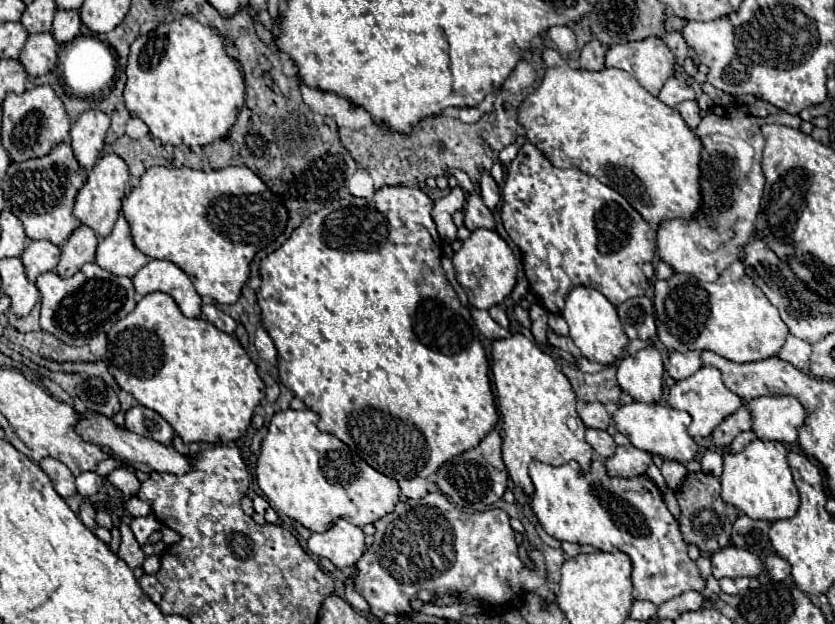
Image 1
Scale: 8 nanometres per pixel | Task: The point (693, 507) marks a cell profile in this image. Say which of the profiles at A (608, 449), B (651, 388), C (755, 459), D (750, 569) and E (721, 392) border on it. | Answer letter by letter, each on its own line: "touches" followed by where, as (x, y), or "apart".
A: apart
B: apart
C: touches (724, 500)
D: touches (720, 549)
E: apart

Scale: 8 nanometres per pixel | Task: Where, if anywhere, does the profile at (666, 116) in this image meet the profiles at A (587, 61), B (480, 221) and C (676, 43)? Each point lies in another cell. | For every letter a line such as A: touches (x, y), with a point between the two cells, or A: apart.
A: touches (590, 69)
B: apart
C: apart

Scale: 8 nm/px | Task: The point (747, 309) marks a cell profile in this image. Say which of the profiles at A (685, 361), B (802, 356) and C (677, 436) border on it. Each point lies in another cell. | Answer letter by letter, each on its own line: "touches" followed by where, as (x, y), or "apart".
A: touches (684, 351)
B: touches (784, 344)
C: apart

